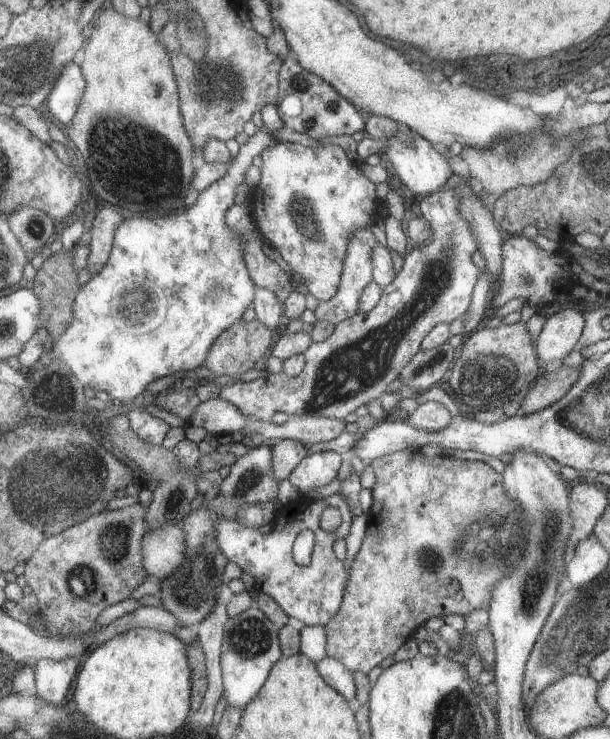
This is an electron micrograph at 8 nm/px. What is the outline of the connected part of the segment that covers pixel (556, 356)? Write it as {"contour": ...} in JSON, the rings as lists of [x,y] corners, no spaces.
{"contour":[[[567,308],[549,316],[543,330],[537,334],[539,360],[561,360],[577,344],[579,334],[585,334],[585,316],[579,310]]]}

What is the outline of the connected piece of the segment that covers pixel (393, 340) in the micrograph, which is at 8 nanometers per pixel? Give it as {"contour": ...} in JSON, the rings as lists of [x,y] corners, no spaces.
{"contour":[[[453,190],[447,192],[435,192],[419,200],[421,214],[425,220],[431,222],[435,238],[429,244],[421,244],[417,250],[413,250],[405,258],[403,270],[397,274],[397,278],[383,290],[381,302],[369,312],[369,314],[355,314],[353,318],[337,324],[333,336],[325,340],[323,344],[313,344],[307,350],[307,366],[297,378],[287,378],[287,374],[263,374],[257,382],[235,382],[227,384],[219,390],[219,400],[225,400],[239,408],[243,414],[253,416],[257,420],[271,422],[271,416],[275,412],[283,412],[289,416],[317,416],[317,418],[333,418],[343,420],[349,414],[353,414],[359,406],[367,406],[367,402],[375,398],[383,398],[383,394],[391,392],[397,382],[399,374],[405,370],[405,366],[415,358],[419,350],[425,346],[425,338],[433,334],[435,326],[441,326],[443,322],[451,324],[459,316],[463,316],[471,308],[473,290],[477,286],[479,270],[473,264],[473,254],[479,250],[467,222],[459,216],[459,200]]]}

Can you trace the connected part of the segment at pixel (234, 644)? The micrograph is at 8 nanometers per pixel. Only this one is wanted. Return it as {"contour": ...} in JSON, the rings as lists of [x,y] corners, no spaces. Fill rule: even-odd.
{"contour":[[[251,608],[243,614],[229,618],[229,622],[225,624],[225,640],[221,654],[223,700],[227,704],[227,710],[229,708],[245,710],[261,694],[275,662],[281,656],[285,656],[285,652],[281,650],[279,632],[281,630],[277,630],[277,626],[259,608]]]}

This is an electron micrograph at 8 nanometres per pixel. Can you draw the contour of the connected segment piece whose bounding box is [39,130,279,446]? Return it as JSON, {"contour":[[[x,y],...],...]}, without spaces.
{"contour":[[[259,130],[253,138],[249,138],[247,144],[241,146],[241,152],[239,152],[235,164],[231,166],[229,174],[227,174],[223,180],[219,180],[219,182],[215,182],[213,186],[209,186],[209,188],[199,196],[197,204],[191,206],[191,208],[187,208],[183,214],[165,214],[165,216],[163,216],[163,214],[161,214],[161,216],[159,216],[159,214],[153,214],[153,216],[149,216],[149,218],[147,218],[147,216],[141,216],[141,218],[123,218],[121,224],[117,226],[117,232],[115,232],[113,258],[109,258],[109,262],[107,262],[105,270],[101,270],[101,274],[97,274],[91,282],[87,282],[87,284],[81,288],[81,292],[79,292],[79,296],[75,298],[75,302],[69,304],[69,308],[71,308],[71,312],[73,312],[73,322],[71,322],[71,326],[59,336],[59,340],[53,342],[51,352],[47,352],[47,354],[43,352],[43,354],[41,354],[39,366],[49,368],[49,366],[55,364],[55,362],[57,362],[57,364],[63,364],[65,368],[69,368],[69,370],[73,372],[73,376],[75,376],[77,380],[81,380],[81,384],[83,384],[85,388],[91,388],[91,390],[95,390],[95,392],[105,392],[105,394],[111,396],[111,400],[119,400],[119,402],[125,404],[125,406],[129,404],[129,412],[127,412],[127,416],[125,416],[127,422],[131,422],[133,432],[135,432],[141,440],[145,440],[147,444],[151,444],[151,446],[163,446],[165,436],[167,436],[167,432],[169,432],[171,426],[169,426],[165,420],[161,420],[161,418],[157,418],[157,416],[151,416],[151,414],[145,410],[145,406],[141,404],[141,398],[147,394],[145,388],[147,388],[153,380],[161,380],[161,378],[165,378],[165,376],[175,376],[175,378],[179,378],[179,376],[183,376],[187,370],[193,370],[193,372],[195,372],[195,368],[205,368],[205,358],[207,358],[209,348],[213,346],[213,342],[217,342],[217,338],[219,338],[225,330],[229,330],[229,326],[233,326],[237,320],[241,320],[243,314],[247,312],[247,308],[249,308],[251,304],[255,304],[255,300],[257,300],[257,284],[253,284],[253,276],[251,276],[249,264],[247,264],[247,260],[245,260],[245,244],[247,244],[247,242],[245,242],[243,236],[237,236],[237,234],[233,234],[233,230],[229,230],[229,226],[225,224],[225,220],[227,220],[225,214],[227,214],[229,208],[235,206],[237,186],[245,184],[247,174],[249,174],[249,170],[253,168],[253,158],[255,158],[255,156],[261,158],[261,152],[263,152],[265,148],[275,146],[277,142],[279,142],[277,138],[273,138],[271,134]]]}

